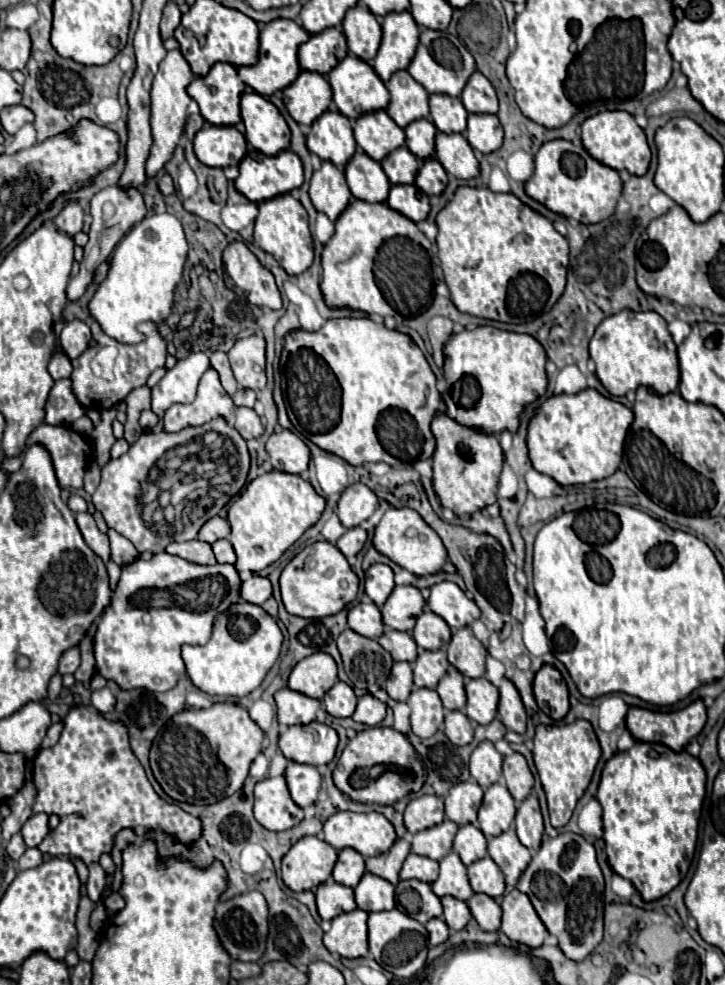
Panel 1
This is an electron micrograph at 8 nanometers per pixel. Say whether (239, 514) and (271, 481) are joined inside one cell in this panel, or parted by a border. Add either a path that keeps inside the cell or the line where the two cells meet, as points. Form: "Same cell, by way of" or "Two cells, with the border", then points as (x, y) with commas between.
Same cell, by way of (263, 505)

